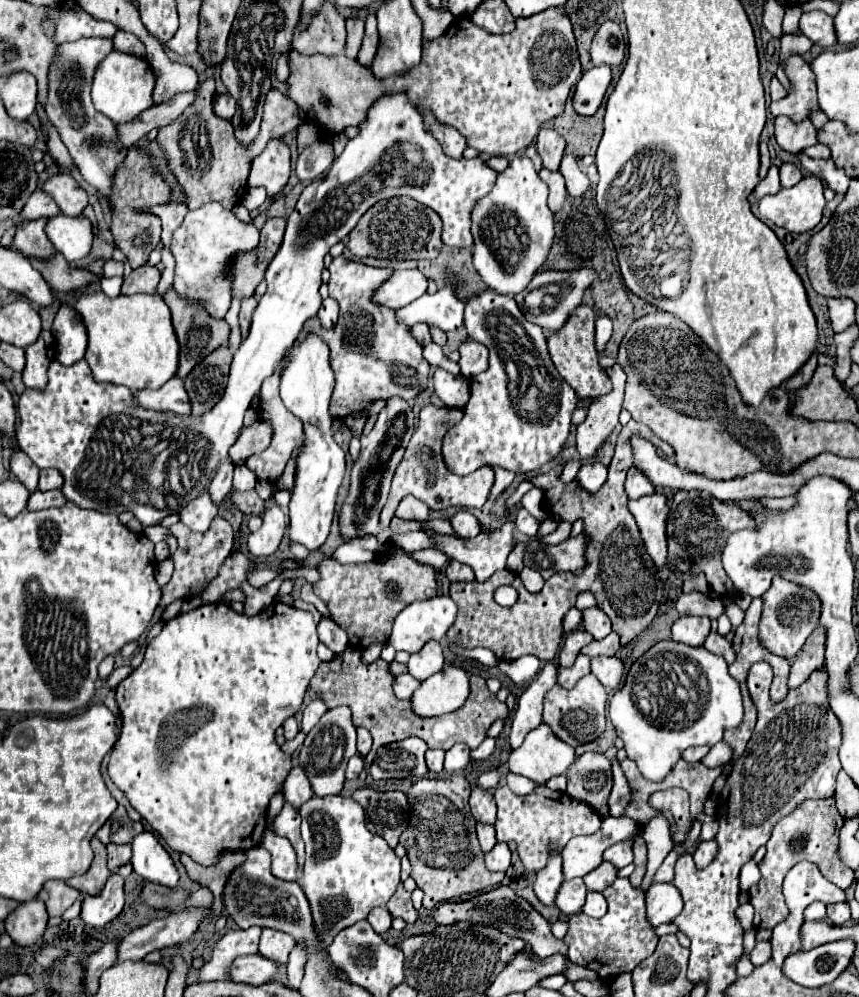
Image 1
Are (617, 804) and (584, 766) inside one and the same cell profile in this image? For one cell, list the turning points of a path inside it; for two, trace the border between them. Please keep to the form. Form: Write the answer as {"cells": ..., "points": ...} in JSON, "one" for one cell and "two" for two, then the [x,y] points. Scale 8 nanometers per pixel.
{"cells":"two","points":[[606,804],[607,799],[611,794],[611,789],[613,788],[613,776],[609,755]]}

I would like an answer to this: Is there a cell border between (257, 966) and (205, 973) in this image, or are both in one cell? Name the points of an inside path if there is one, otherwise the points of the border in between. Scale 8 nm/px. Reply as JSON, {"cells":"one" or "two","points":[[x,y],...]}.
{"cells":"two","points":[[227,979],[228,970],[230,969],[231,963],[237,957],[254,955],[258,952]]}

